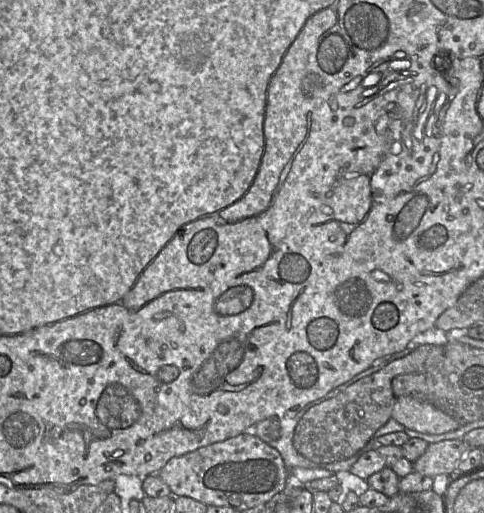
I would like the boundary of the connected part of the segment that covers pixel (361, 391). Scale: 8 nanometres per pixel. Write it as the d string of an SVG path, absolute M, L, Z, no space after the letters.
M422 344L377 372L350 385L346 382L334 388L323 396L323 400L327 400L300 411L294 418L271 416L256 423L251 432L280 453L288 470L295 467L319 469L313 462L334 463L348 459L362 450L376 431L392 418L396 400L392 390L393 378L424 372L442 355L442 345Z

